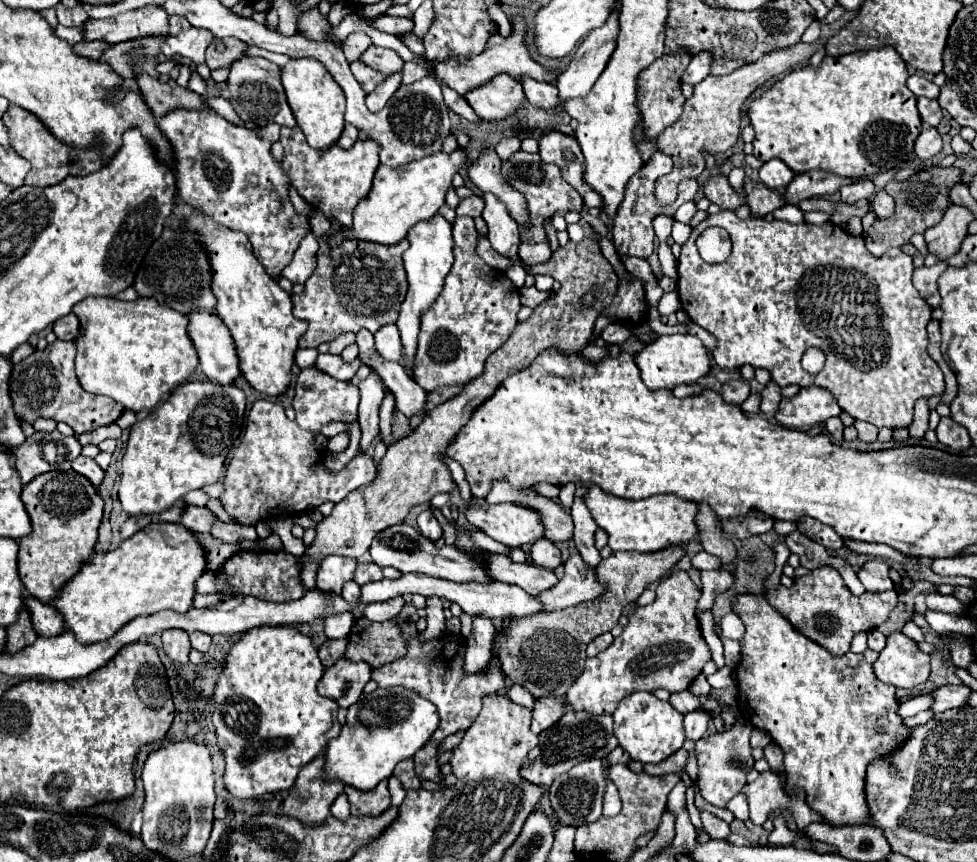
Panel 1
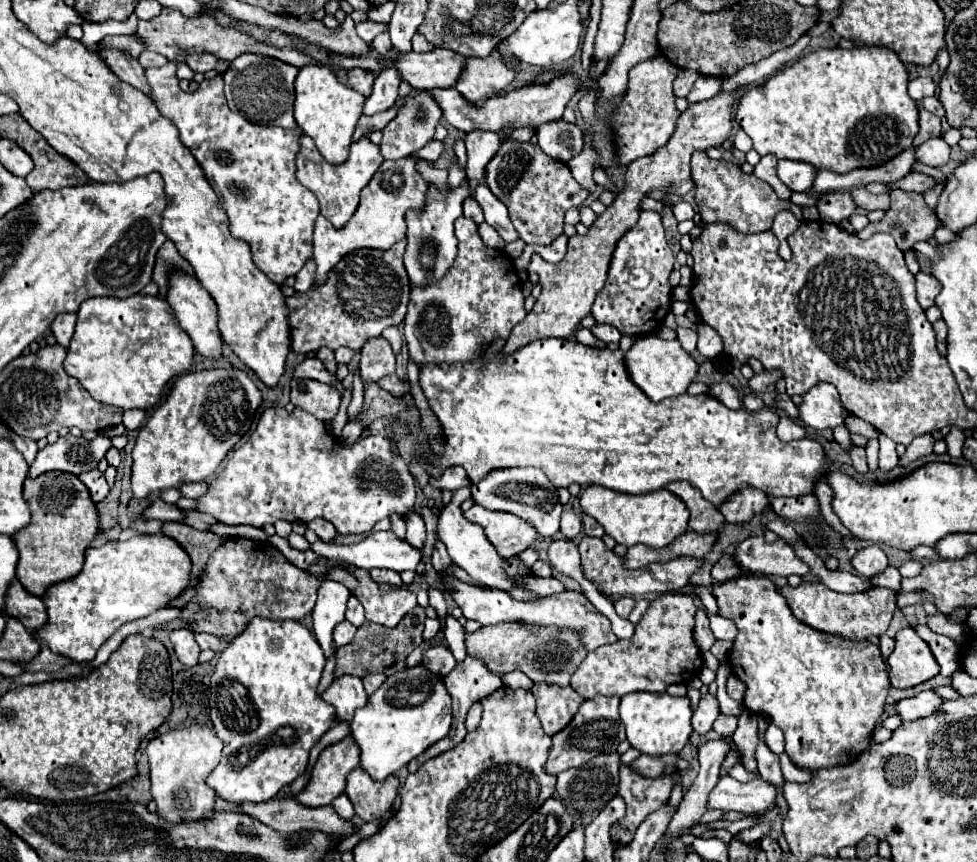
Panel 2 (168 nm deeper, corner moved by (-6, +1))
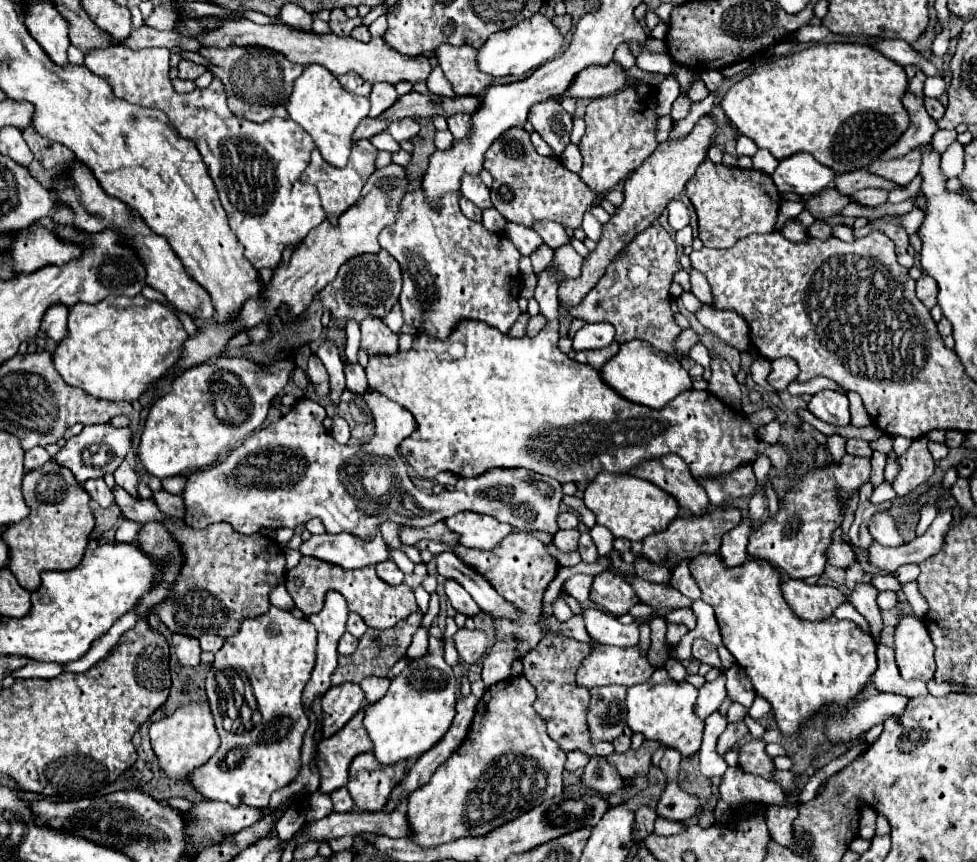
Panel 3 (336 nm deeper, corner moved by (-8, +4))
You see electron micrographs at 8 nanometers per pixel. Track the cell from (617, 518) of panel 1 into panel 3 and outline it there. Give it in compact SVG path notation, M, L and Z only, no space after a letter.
M604 472L586 486L584 506L596 514L598 524L606 526L616 538L628 538L630 542L644 540L648 534L666 530L680 512L678 502L648 480L636 476L624 476L624 480L620 480L620 476L604 476Z

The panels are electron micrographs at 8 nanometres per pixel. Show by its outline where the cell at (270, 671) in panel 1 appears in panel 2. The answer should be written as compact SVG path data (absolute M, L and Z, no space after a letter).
M254 617L244 633L234 637L222 651L210 679L210 719L218 739L224 743L224 749L218 767L206 779L218 797L232 803L270 801L282 787L304 775L310 749L336 721L334 707L322 701L316 691L324 663L326 657L318 641L298 621L270 621Z

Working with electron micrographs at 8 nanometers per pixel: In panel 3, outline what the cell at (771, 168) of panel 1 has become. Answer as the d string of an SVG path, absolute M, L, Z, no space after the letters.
M796 154L780 160L772 174L780 192L796 192L800 196L814 196L822 192L834 178L836 172L824 168L818 160L814 160L814 156L808 154Z

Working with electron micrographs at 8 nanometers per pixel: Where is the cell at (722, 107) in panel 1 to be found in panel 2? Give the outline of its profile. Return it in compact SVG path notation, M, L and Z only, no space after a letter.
M738 91L726 95L718 93L716 97L688 105L688 109L678 117L674 135L670 141L660 147L654 155L640 157L634 163L628 165L626 171L626 187L616 195L614 203L606 213L598 215L594 225L590 227L588 235L572 235L568 239L568 251L564 259L556 265L546 263L538 253L532 255L532 261L528 265L528 271L536 271L540 277L542 293L536 299L532 311L512 329L504 351L512 353L518 347L524 347L526 343L532 343L536 339L546 337L570 337L576 333L580 321L584 315L590 313L596 293L606 283L608 265L612 259L612 251L618 243L618 239L634 227L640 215L640 203L644 197L648 197L654 191L662 193L676 193L684 197L690 189L694 189L694 181L690 177L690 157L694 151L706 151L708 147L720 147L724 139L730 137L732 129L732 105L734 95Z

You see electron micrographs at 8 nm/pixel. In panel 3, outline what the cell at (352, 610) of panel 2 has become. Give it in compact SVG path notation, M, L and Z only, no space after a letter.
M350 612L350 618L348 618L348 624L346 624L346 630L352 634L352 636L356 636L356 638L360 638L364 632L366 632L366 622L364 622L364 618L362 616L358 616L356 612Z

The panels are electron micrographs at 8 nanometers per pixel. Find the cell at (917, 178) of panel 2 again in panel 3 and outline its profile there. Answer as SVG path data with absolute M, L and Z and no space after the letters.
M866 168L854 170L854 172L844 172L836 176L836 188L840 192L844 192L846 196L854 190L862 190L862 188L880 188L880 190L894 190L894 188L902 188L900 184L894 184L892 180L886 180L882 176L874 176L870 174Z

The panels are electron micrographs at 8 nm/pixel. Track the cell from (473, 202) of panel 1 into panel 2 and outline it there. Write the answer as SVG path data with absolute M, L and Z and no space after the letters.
M472 197L464 201L464 217L472 219L472 221L474 221L474 223L478 223L478 225L484 221L484 213L482 213L480 205L478 205Z

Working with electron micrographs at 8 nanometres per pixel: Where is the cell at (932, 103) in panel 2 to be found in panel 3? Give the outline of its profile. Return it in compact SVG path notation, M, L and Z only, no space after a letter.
M924 98L924 106L926 106L926 112L928 112L934 120L940 120L940 118L944 116L944 106L940 104L940 100Z

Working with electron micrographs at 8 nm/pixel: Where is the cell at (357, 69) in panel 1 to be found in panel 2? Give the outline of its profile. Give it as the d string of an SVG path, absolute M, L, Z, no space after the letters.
M350 69L348 71L348 85L352 89L356 89L358 93L362 93L364 97L370 95L372 83L374 83L374 75L370 71L362 71L362 69Z

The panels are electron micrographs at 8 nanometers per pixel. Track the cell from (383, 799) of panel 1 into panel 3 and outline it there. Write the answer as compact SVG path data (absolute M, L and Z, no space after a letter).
M372 752L358 754L350 764L350 778L346 784L354 804L364 812L380 812L392 790L402 782L404 770L406 762L384 768L382 764L376 764Z

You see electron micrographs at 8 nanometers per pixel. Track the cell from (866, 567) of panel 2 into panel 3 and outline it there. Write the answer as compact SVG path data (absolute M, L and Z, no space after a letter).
M838 528L832 536L832 548L828 550L828 562L834 564L834 566L840 566L840 568L850 568L858 562L858 556L854 552L854 548L850 544L846 544L842 540L842 530Z

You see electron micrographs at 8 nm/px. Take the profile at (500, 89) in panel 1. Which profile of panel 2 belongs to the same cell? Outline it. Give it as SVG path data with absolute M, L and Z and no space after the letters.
M466 57L466 67L458 77L454 89L470 103L482 103L490 95L506 89L514 81L516 73L494 57Z

